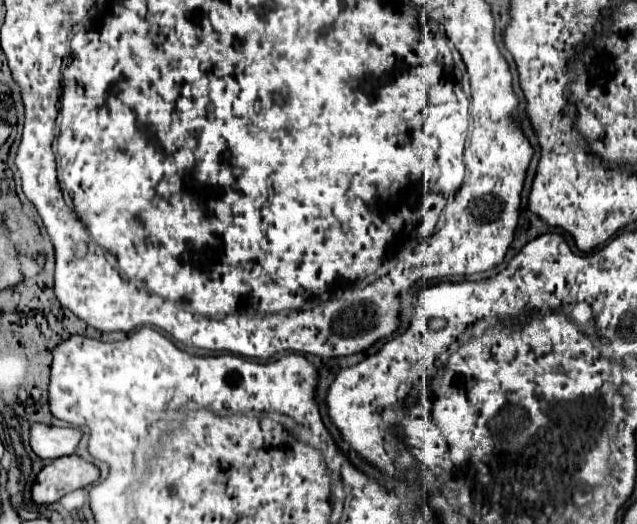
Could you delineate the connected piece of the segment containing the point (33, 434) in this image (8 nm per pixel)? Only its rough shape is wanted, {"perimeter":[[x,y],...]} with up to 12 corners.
{"perimeter":[[33,424],[29,444],[41,460],[75,452],[81,430]]}

